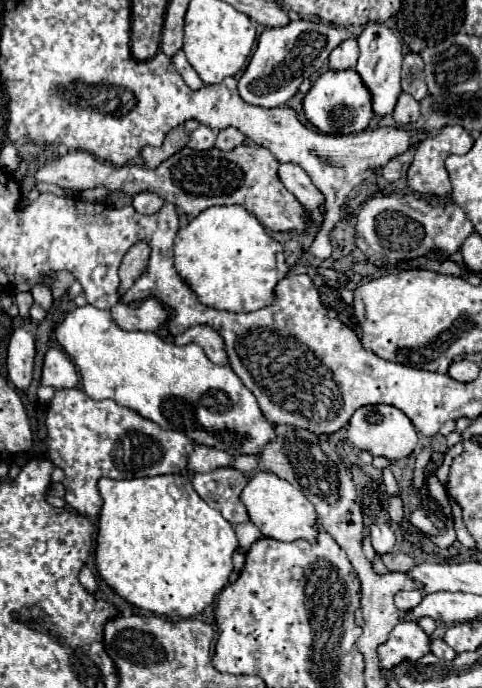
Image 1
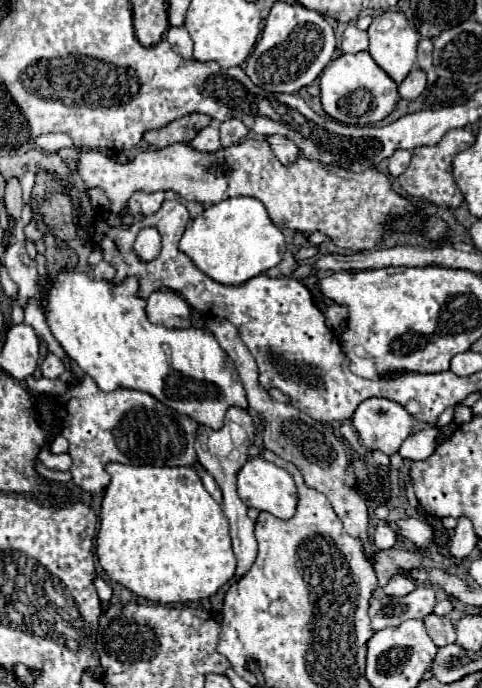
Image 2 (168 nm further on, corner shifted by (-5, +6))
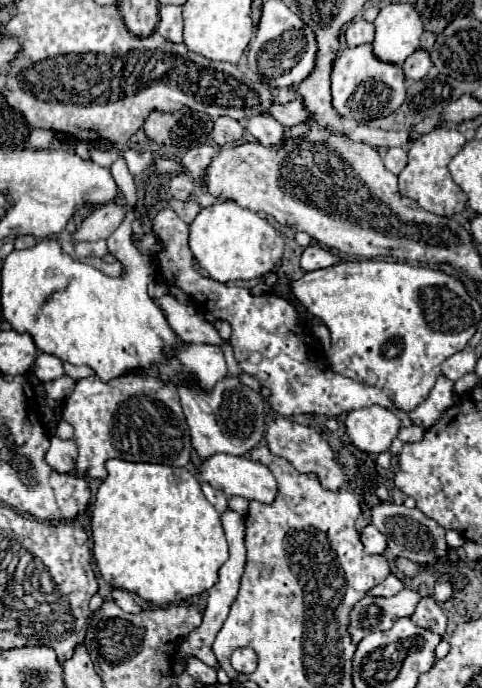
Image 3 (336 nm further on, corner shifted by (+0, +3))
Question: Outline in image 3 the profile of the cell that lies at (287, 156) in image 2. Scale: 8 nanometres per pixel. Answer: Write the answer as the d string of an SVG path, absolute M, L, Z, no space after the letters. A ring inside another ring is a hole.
M254 115L250 119L244 119L244 125L266 147L282 143L284 127L270 115Z

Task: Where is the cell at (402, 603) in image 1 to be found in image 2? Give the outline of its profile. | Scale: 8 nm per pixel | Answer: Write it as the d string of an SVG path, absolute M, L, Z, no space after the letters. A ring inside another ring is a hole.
M395 576L389 580L389 584L383 588L383 592L387 596L407 596L409 592L413 592L417 588L417 584L409 578L403 578L403 576Z

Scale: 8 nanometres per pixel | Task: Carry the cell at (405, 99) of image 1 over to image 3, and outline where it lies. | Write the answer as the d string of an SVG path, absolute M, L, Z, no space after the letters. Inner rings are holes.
M416 49L402 65L402 69L410 81L422 79L430 67L432 67L432 61L430 61L430 55L426 49Z

